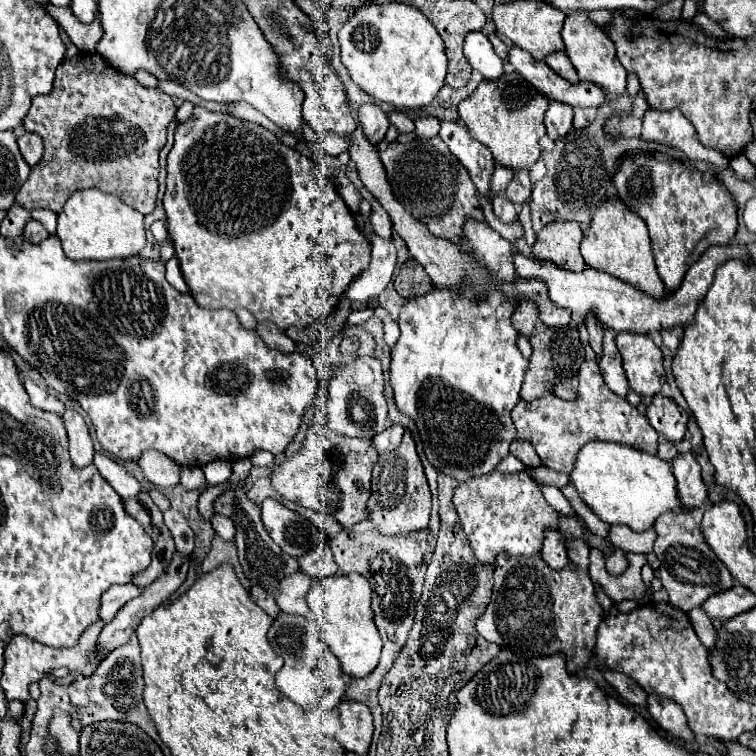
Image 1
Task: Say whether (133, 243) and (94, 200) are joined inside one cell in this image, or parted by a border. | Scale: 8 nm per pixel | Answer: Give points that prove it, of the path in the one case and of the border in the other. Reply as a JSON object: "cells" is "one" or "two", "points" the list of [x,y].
{"cells":"one","points":[[109,212]]}

